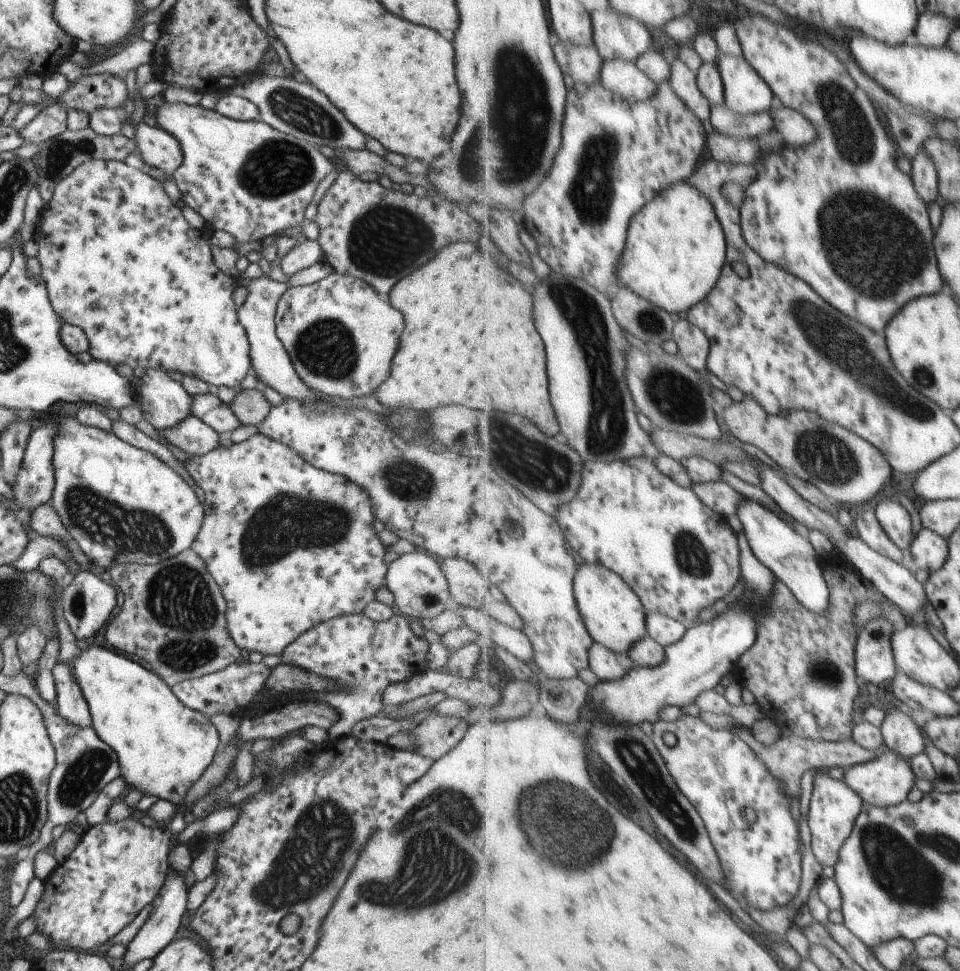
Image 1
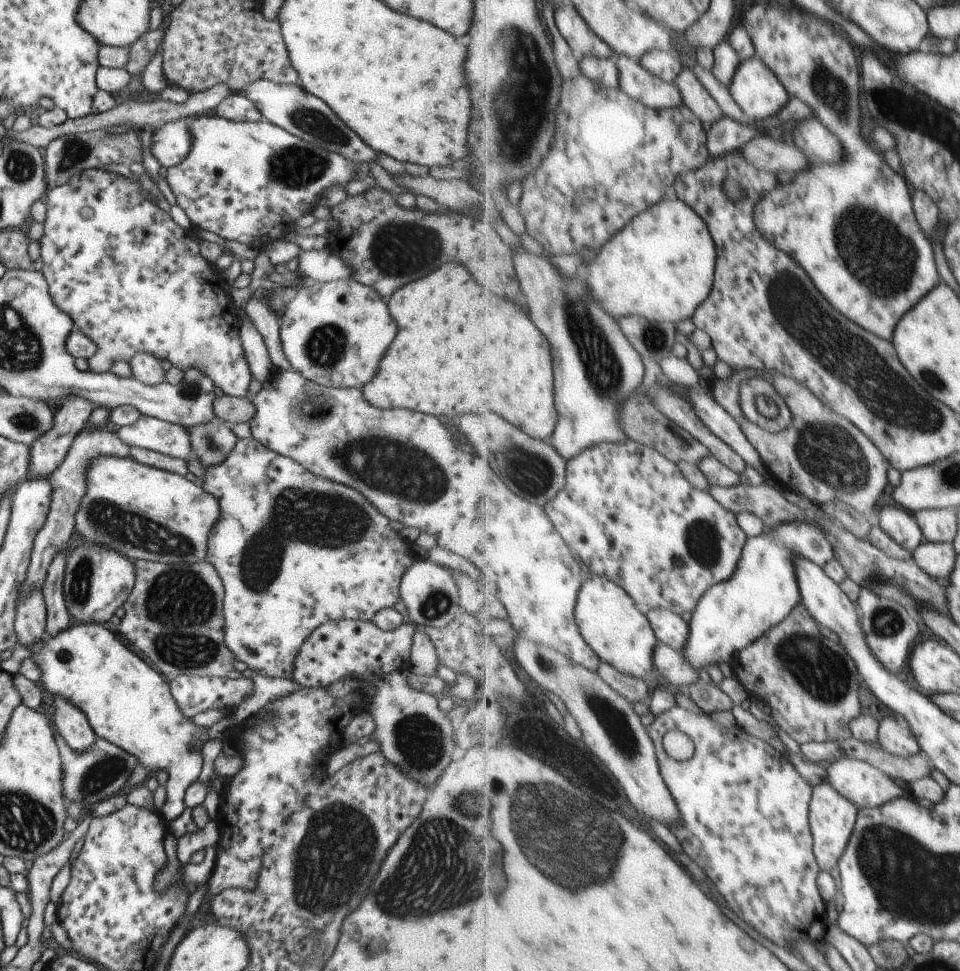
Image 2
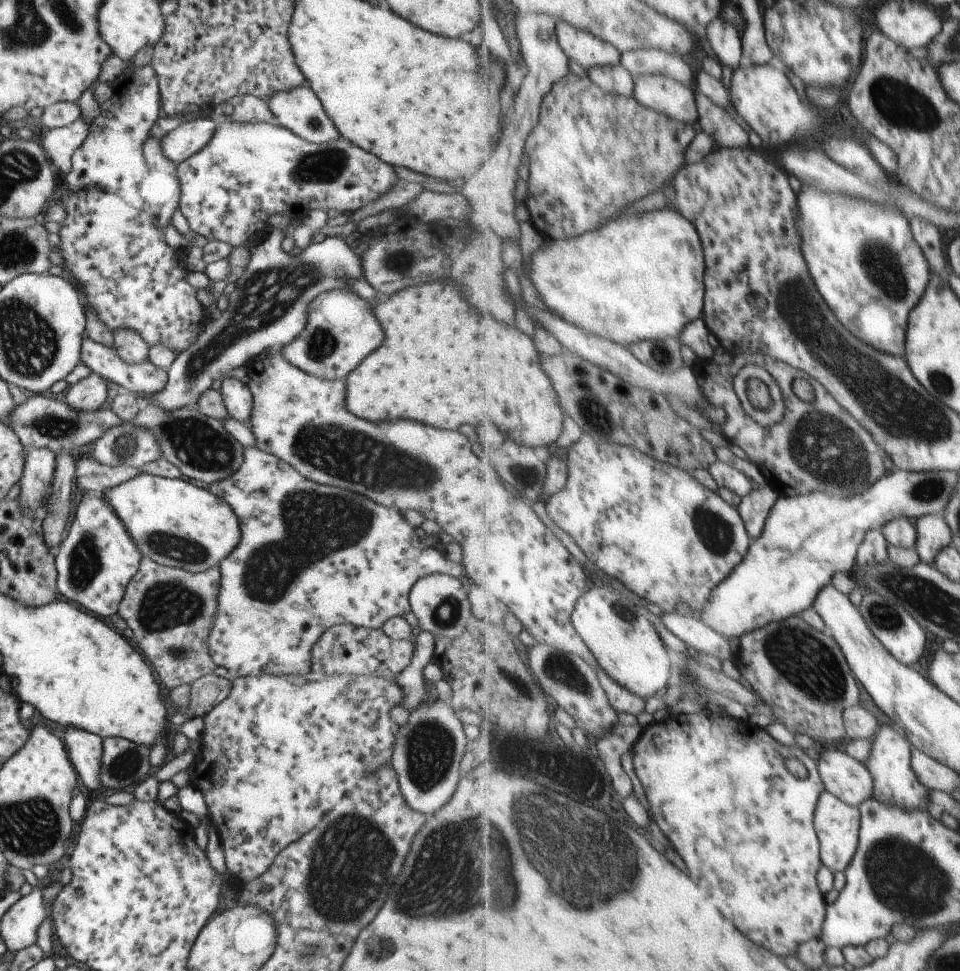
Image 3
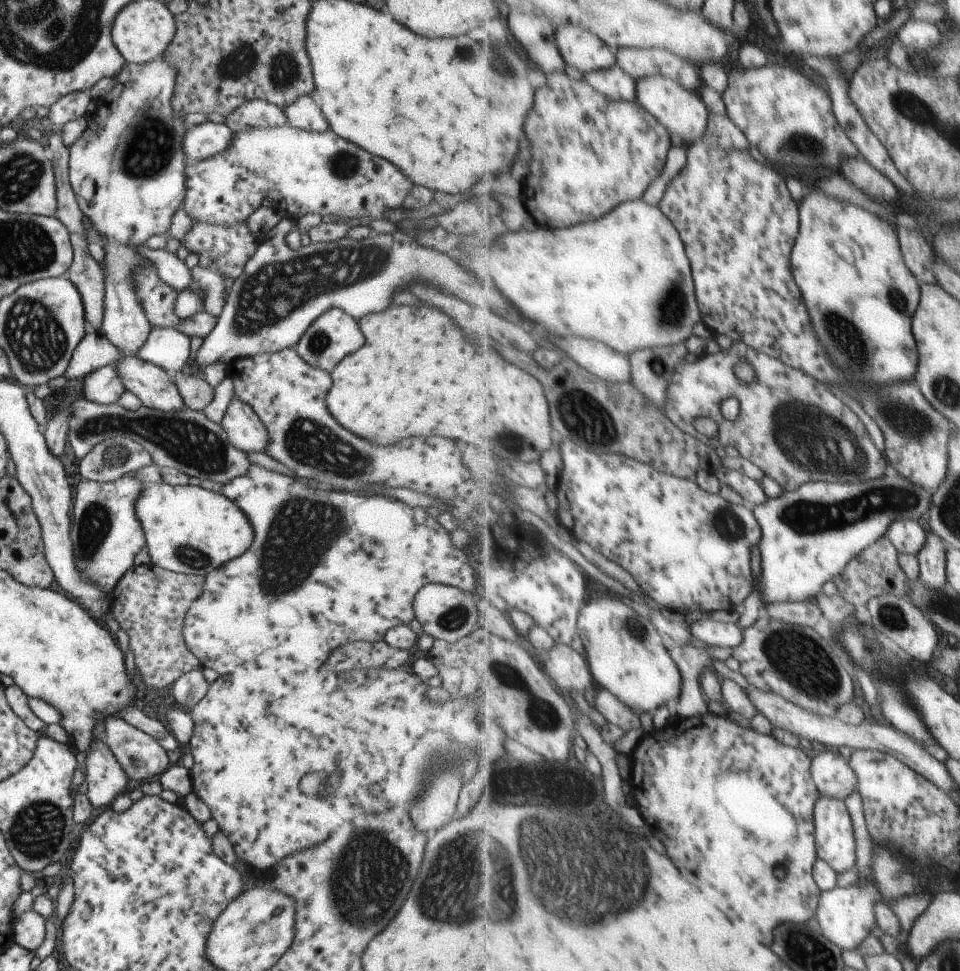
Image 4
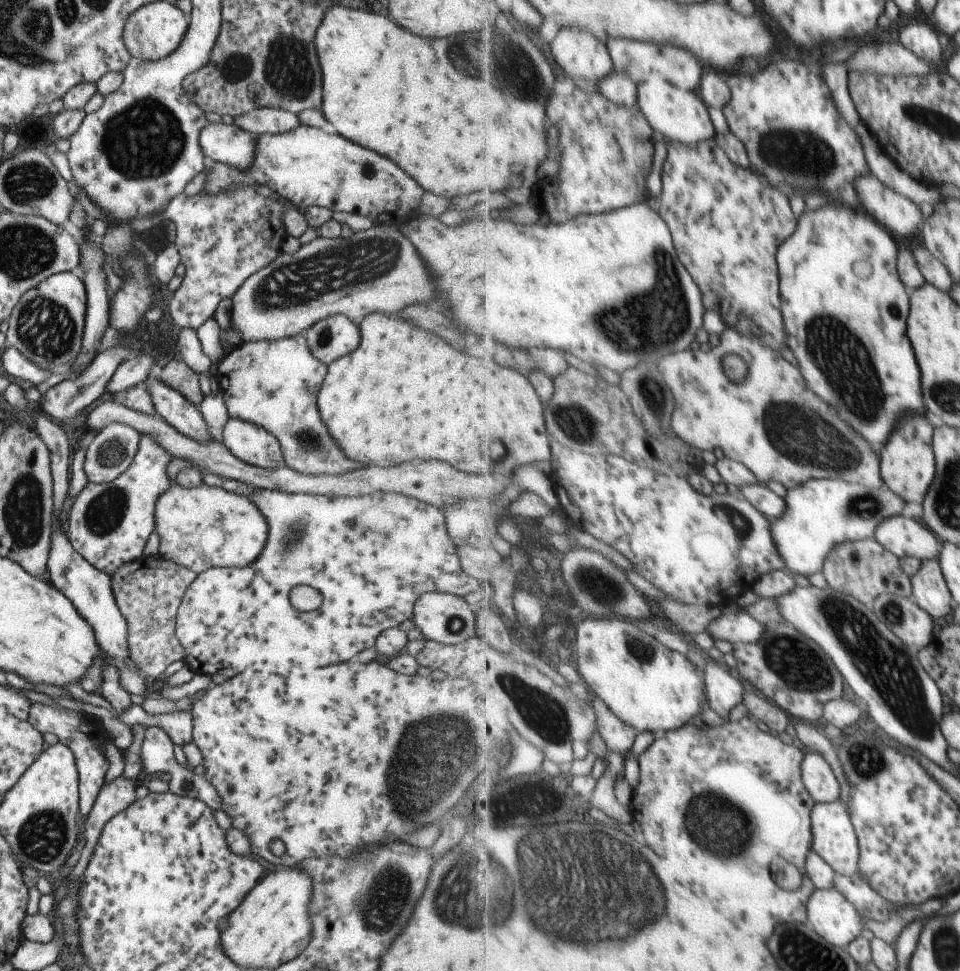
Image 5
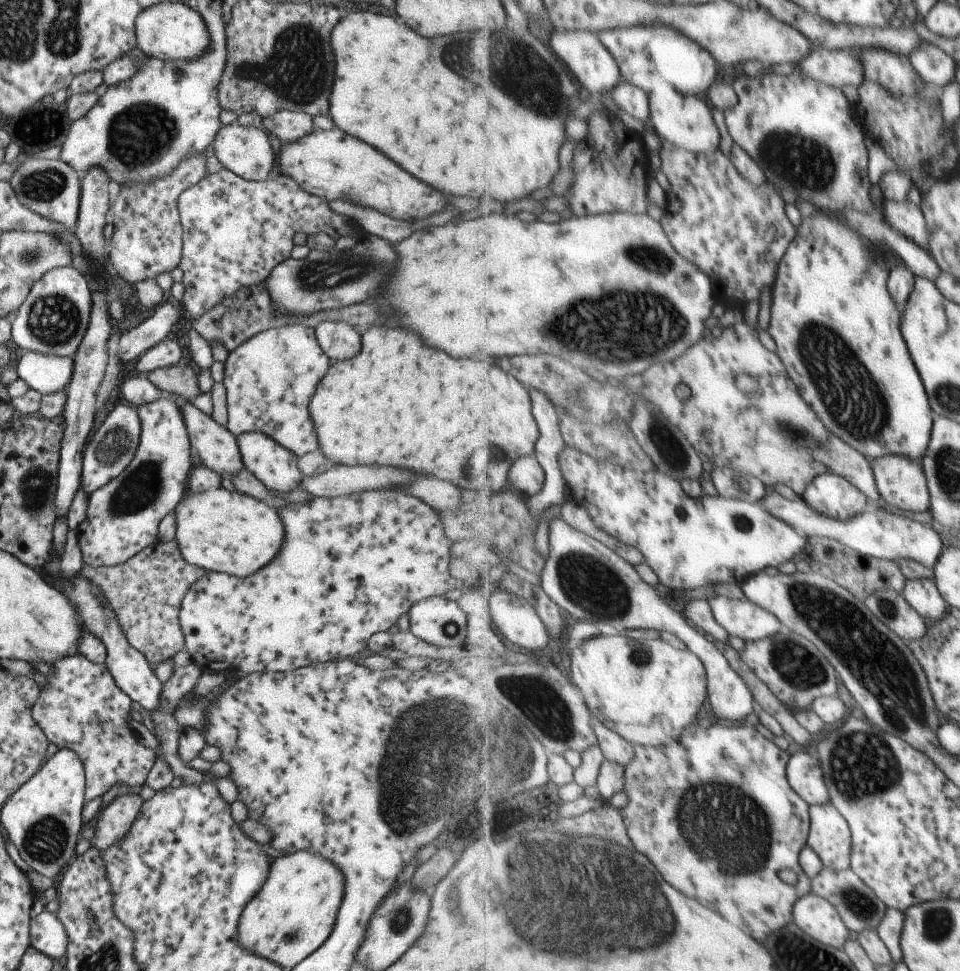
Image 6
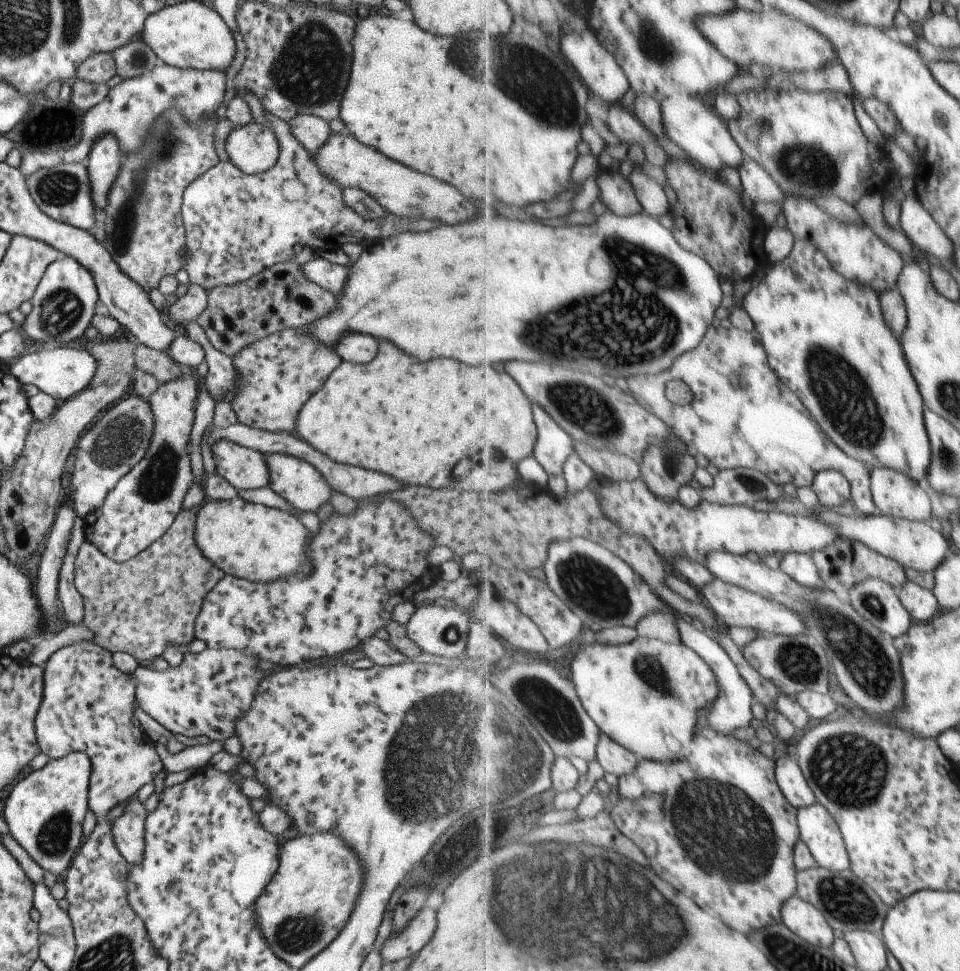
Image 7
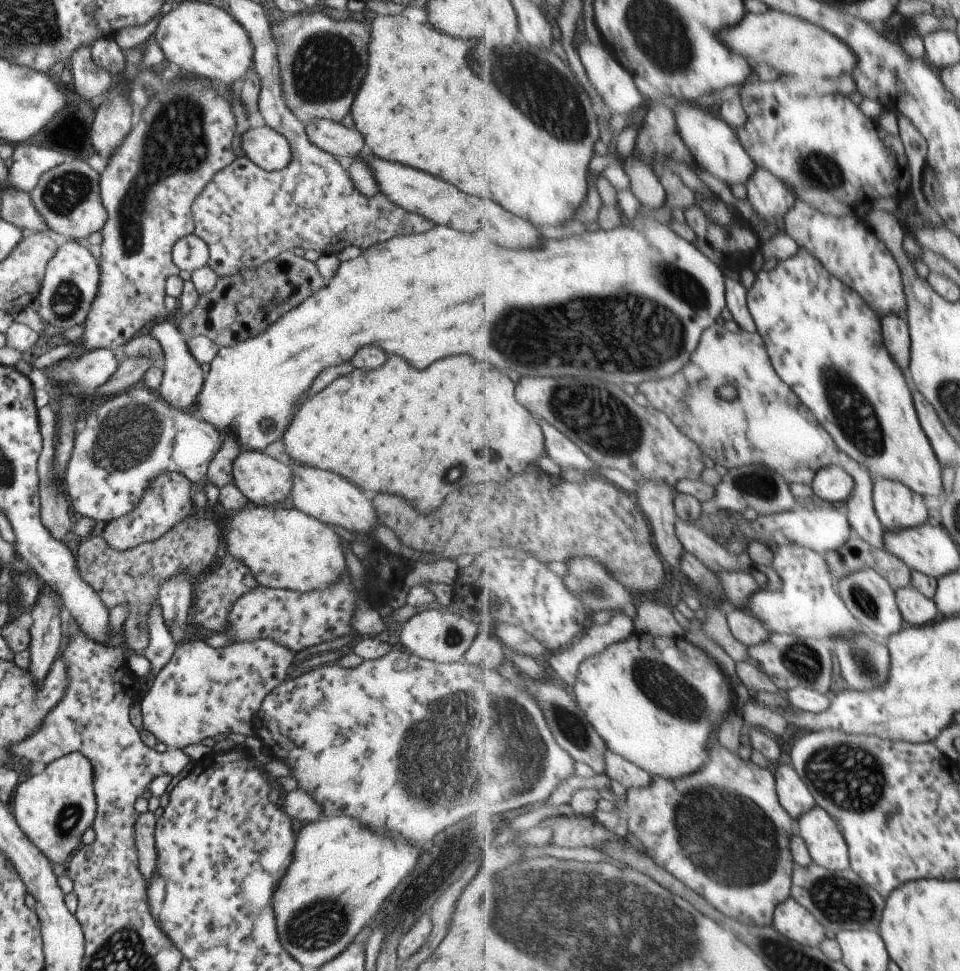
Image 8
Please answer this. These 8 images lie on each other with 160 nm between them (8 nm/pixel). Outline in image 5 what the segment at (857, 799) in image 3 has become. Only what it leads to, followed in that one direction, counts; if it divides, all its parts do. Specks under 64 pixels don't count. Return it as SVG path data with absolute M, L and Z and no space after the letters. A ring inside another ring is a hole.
M821 753L805 755L802 773L805 786L817 803L841 800L840 774Z

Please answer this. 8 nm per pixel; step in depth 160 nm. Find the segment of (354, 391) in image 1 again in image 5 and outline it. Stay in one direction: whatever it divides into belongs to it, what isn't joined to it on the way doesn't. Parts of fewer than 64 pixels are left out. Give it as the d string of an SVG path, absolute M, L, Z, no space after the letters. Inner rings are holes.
M329 315L303 332L307 348L324 365L353 352L360 341L357 322L345 315Z

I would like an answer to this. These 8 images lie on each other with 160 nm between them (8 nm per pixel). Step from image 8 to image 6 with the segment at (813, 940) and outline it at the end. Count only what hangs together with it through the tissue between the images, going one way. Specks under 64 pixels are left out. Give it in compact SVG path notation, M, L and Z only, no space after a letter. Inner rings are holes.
M811 892L796 902L794 919L806 933L838 949L844 948L851 934L837 907L817 893Z

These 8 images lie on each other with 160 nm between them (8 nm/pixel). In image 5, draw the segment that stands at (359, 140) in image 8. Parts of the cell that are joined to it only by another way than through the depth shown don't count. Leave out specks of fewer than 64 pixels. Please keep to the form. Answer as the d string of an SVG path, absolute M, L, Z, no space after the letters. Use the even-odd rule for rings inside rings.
M254 108L233 119L233 124L252 136L279 134L299 125L296 114L278 108Z

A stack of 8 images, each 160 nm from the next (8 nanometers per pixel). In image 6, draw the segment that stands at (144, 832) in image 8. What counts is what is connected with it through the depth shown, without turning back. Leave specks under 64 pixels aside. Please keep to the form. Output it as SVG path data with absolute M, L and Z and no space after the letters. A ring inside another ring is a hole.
M136 793L116 796L103 810L98 811L91 825L94 827L94 838L90 840L90 847L98 851L124 839L124 834L131 826L142 799Z

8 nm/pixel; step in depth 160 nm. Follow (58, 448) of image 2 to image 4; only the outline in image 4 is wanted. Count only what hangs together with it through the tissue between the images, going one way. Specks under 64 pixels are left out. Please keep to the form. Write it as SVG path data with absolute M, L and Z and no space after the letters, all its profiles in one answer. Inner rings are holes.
M113 364L86 374L80 380L80 384L80 394L83 399L102 405L116 403L122 392L125 391Z

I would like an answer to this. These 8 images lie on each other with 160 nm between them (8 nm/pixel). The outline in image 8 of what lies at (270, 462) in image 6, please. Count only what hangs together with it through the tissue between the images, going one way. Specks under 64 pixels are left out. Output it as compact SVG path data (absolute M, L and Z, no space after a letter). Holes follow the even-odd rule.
M299 464L293 465L291 468L293 486L289 492L289 500L295 510L325 524L333 524L345 528L349 532L355 532L355 534L369 534L376 525L381 525L377 522L371 500L365 498L358 487L341 475L320 468L299 466Z

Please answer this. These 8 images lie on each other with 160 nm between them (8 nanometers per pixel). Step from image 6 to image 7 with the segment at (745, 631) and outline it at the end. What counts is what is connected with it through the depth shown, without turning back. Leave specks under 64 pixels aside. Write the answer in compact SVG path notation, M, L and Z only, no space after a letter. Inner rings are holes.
M719 577L710 581L700 590L707 604L716 611L722 620L730 627L749 627L756 630L760 635L801 635L805 634L806 628L802 620L789 610L784 604L770 601L757 593L742 589L737 585L726 583Z

